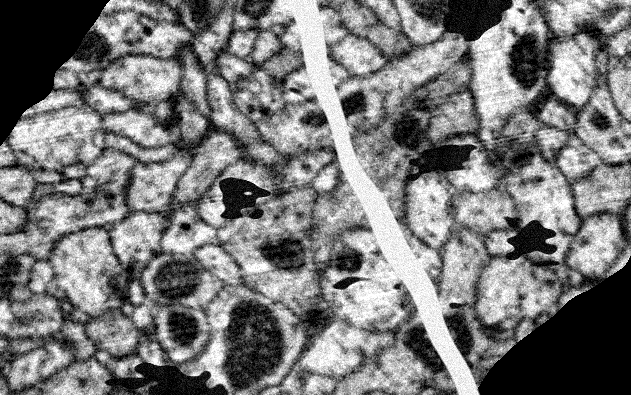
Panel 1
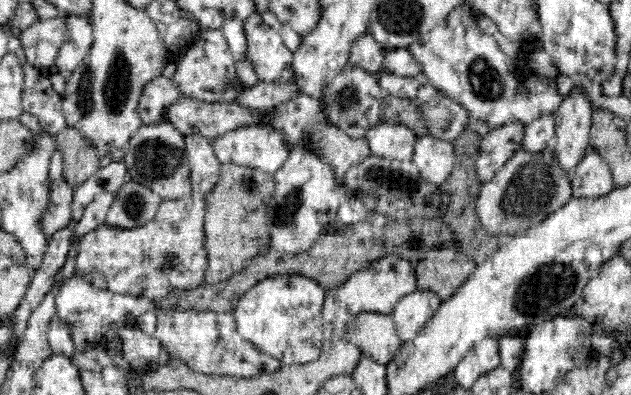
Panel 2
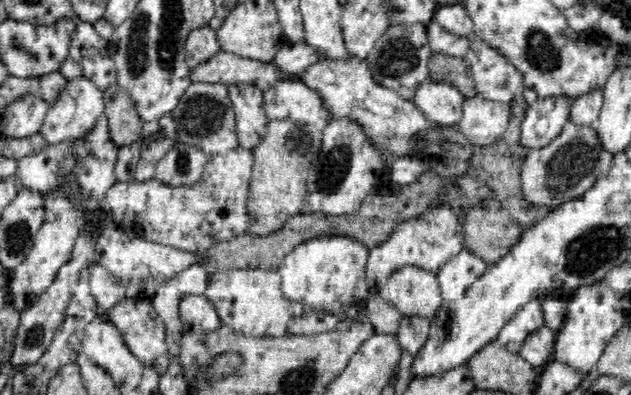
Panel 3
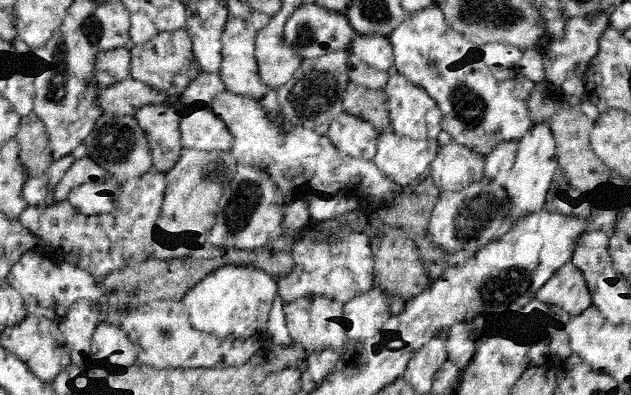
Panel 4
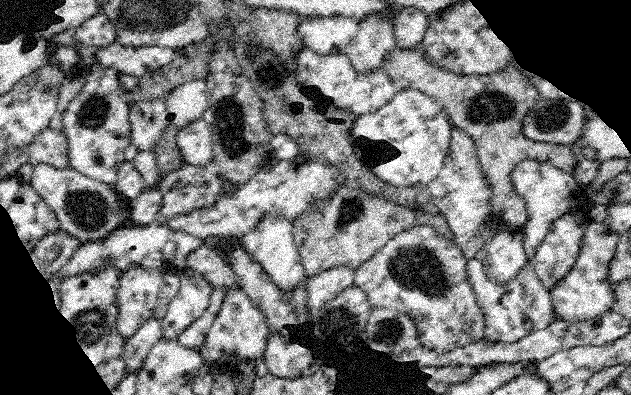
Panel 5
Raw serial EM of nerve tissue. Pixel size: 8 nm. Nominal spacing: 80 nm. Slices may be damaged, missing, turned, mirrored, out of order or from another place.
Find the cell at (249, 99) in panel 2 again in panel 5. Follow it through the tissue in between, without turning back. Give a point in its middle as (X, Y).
(210, 262)

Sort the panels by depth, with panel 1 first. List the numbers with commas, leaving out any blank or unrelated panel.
1, 5, 2, 3, 4

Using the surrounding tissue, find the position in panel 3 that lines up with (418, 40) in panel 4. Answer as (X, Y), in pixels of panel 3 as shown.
(499, 3)

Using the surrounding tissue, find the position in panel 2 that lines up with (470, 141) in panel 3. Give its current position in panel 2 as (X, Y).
(422, 181)

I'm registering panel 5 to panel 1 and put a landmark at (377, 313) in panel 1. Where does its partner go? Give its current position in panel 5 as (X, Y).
(434, 145)

